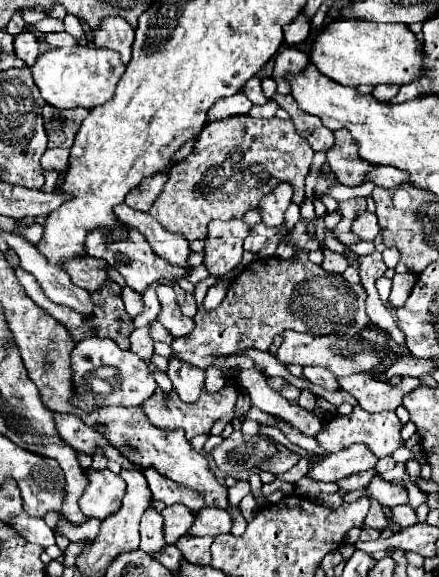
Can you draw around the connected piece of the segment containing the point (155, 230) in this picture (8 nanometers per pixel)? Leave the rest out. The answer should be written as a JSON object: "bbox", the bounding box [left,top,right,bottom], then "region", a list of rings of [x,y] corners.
{"bbox":[114,203,190,269],"region":[[[126,203],[116,205],[114,217],[126,227],[136,227],[146,237],[146,241],[150,243],[150,247],[156,255],[160,255],[162,259],[166,259],[172,265],[180,265],[180,267],[188,269],[186,259],[190,255],[190,247],[188,247],[188,241],[184,241],[184,237],[166,231],[148,213],[134,211]]]}

